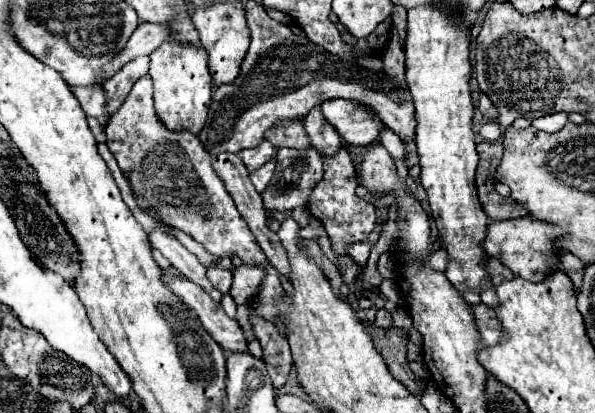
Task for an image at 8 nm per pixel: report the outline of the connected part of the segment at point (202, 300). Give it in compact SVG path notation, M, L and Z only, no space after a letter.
M163 272L163 282L183 298L191 310L199 316L203 328L215 338L215 342L221 344L221 348L229 354L241 354L247 352L247 340L243 336L243 330L239 328L237 320L229 318L221 304L217 304L201 286L195 286L191 280L185 278L175 278L167 272Z

